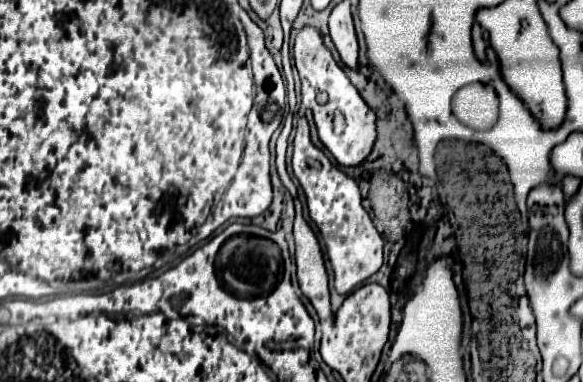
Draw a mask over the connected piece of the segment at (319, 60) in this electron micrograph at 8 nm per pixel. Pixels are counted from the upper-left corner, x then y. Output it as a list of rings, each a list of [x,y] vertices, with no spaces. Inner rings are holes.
[[[305,25],[297,33],[293,59],[295,59],[295,67],[297,67],[301,81],[301,104],[298,116],[301,113],[305,115],[307,109],[313,111],[317,135],[339,165],[343,165],[343,167],[361,165],[369,157],[369,153],[373,151],[373,145],[375,145],[375,139],[377,139],[377,129],[375,129],[377,115],[367,107],[363,97],[351,85],[351,81],[347,79],[343,69],[337,65],[331,51],[325,47],[321,33],[315,27]],[[335,111],[345,113],[347,127],[341,135],[335,135],[335,131],[333,131],[333,113]]]

